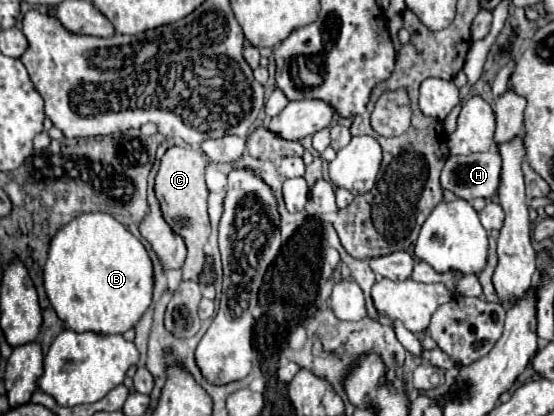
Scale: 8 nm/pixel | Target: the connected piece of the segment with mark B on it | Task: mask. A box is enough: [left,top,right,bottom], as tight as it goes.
[43,213,153,333]

